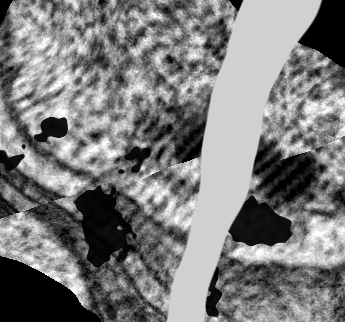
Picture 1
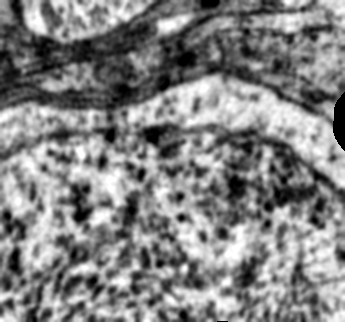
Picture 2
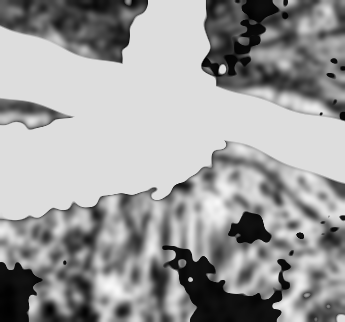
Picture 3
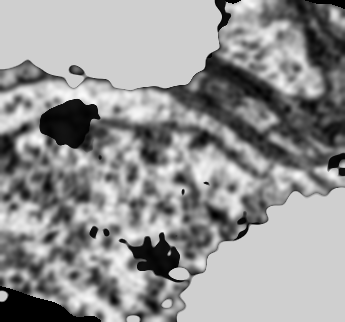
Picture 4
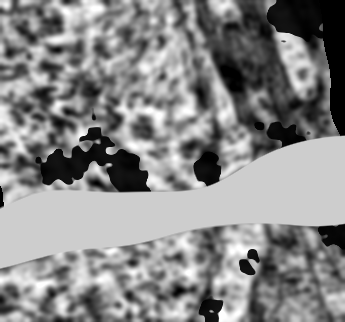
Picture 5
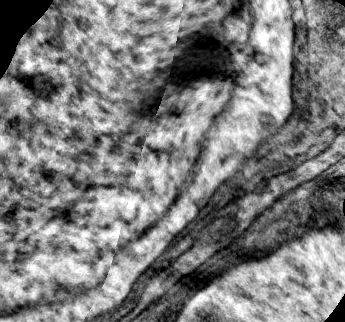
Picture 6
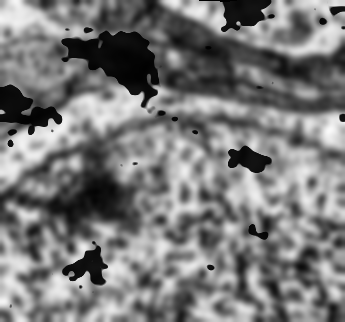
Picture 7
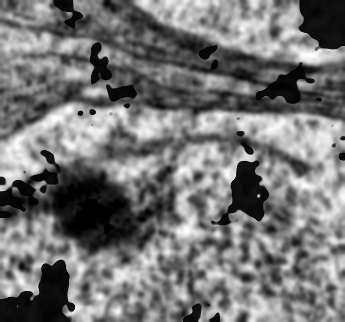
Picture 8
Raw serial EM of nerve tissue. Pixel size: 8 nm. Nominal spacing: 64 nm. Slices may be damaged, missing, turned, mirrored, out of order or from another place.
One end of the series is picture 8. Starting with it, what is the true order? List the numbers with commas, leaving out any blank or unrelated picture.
8, 1, 6, 7, 2, 4, 5, 3

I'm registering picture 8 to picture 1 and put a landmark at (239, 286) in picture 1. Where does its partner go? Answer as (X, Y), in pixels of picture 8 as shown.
(45, 84)

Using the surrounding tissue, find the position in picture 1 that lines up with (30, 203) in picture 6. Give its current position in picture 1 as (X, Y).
(107, 20)

